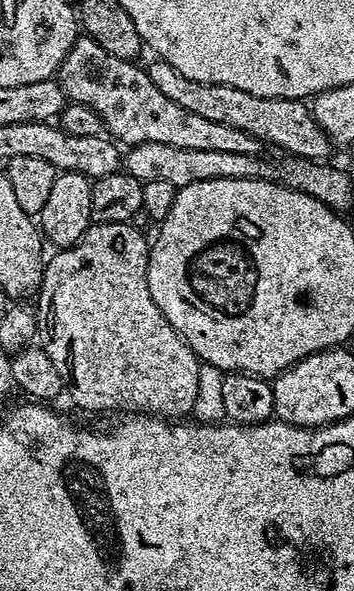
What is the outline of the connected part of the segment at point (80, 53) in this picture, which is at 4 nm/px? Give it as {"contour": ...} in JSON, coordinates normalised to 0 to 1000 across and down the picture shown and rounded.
{"contour":[[[218,59],[209,78],[186,91],[164,124],[169,151],[206,176],[240,176],[288,200],[302,228],[350,247],[398,244],[401,240],[458,240],[469,247],[514,247],[525,254],[641,254],[647,261],[726,262],[737,255],[734,239],[684,220],[661,220],[661,213],[638,213],[627,206],[602,206],[593,200],[568,200],[559,193],[537,193],[537,186],[514,186],[514,179],[480,173],[435,139],[424,139],[415,120],[393,115],[393,107],[322,98],[277,78],[251,61]]]}

